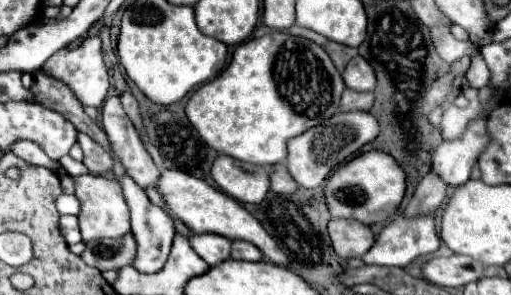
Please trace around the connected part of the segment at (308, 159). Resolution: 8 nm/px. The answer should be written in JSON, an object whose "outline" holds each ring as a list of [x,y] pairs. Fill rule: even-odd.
{"outline":[[[349,111],[349,113],[335,113],[331,119],[315,125],[315,129],[305,131],[299,137],[293,137],[287,143],[287,171],[291,177],[305,189],[315,189],[323,183],[331,169],[343,163],[349,155],[361,149],[365,143],[371,143],[379,135],[379,123],[371,113],[365,111]]]}

